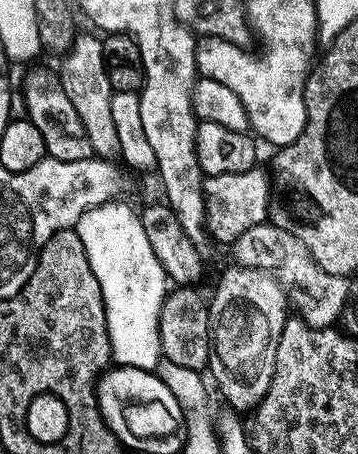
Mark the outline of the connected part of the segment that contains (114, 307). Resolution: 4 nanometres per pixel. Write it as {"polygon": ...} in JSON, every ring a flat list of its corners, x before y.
{"polygon":[[76,230,79,240,83,240,83,248,87,252,87,260,91,264,91,272,95,272,95,280,99,280,99,288,105,305,105,323,109,329,109,348,111,358,118,366,134,366,140,370,156,371,161,353,161,305,165,303,167,293,167,275,149,242,101,242,101,230]]}

